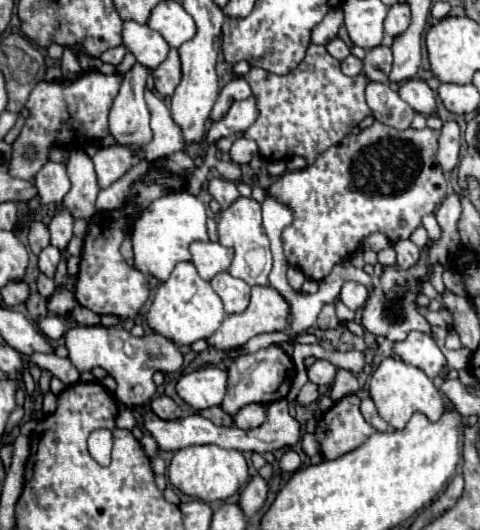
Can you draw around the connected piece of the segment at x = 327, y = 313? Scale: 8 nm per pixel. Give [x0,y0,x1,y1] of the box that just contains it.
[318,304,338,328]

